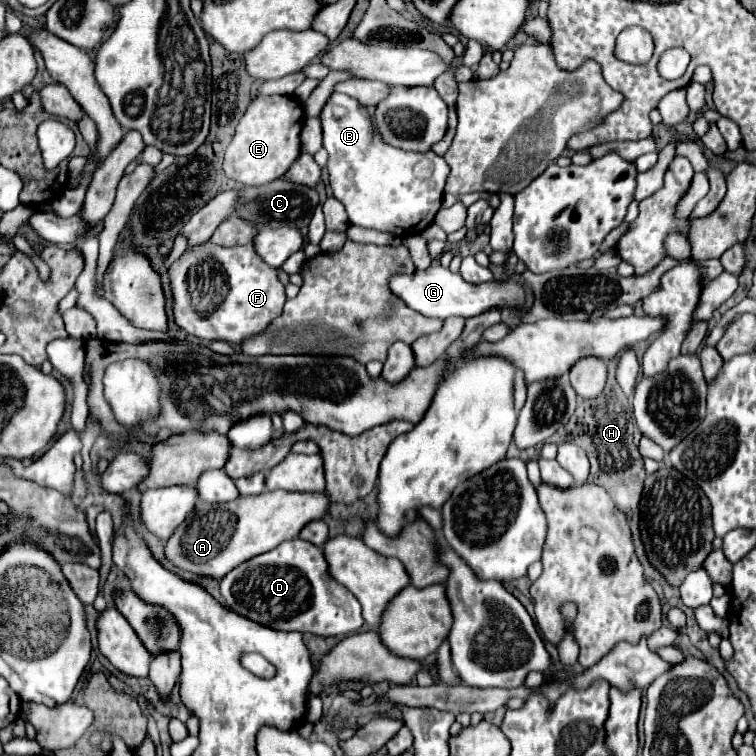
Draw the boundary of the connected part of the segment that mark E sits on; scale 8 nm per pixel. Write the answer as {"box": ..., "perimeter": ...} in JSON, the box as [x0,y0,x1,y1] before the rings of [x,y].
{"box":[224,95,304,185],"perimeter":[[[270,95],[270,97],[256,97],[244,117],[240,119],[238,127],[236,127],[236,135],[230,143],[230,147],[226,149],[226,157],[224,157],[224,173],[240,183],[240,185],[264,185],[268,181],[274,181],[278,177],[282,177],[290,165],[296,161],[296,157],[300,155],[300,131],[302,131],[302,123],[304,123],[304,109],[302,109],[302,101],[296,95]]]}

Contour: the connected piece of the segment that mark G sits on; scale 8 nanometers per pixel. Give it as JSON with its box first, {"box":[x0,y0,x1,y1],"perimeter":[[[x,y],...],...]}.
{"box":[390,261,526,319],"perimeter":[[[438,261],[432,263],[426,271],[416,271],[414,275],[394,275],[390,279],[390,289],[396,293],[410,309],[422,313],[424,317],[448,319],[448,317],[476,317],[494,307],[498,309],[522,309],[526,303],[526,291],[522,283],[514,277],[506,279],[492,279],[486,283],[468,283],[460,277],[460,273],[452,273],[450,269],[442,267]]]}

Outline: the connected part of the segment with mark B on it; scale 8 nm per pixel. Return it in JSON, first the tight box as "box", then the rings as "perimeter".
{"box":[320,93,450,237],"perimeter":[[[334,93],[320,117],[324,149],[330,155],[328,175],[332,195],[346,207],[350,223],[402,237],[418,233],[434,221],[450,173],[444,157],[434,151],[416,153],[384,143],[368,109],[348,95]]]}

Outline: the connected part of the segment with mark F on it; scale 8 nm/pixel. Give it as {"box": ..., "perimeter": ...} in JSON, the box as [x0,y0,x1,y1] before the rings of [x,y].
{"box":[168,241,286,345],"perimeter":[[[206,241],[200,249],[188,249],[168,273],[174,323],[206,341],[222,339],[242,345],[244,339],[262,333],[268,321],[280,315],[286,301],[284,285],[278,281],[278,269],[264,265],[252,245],[220,247]]]}

